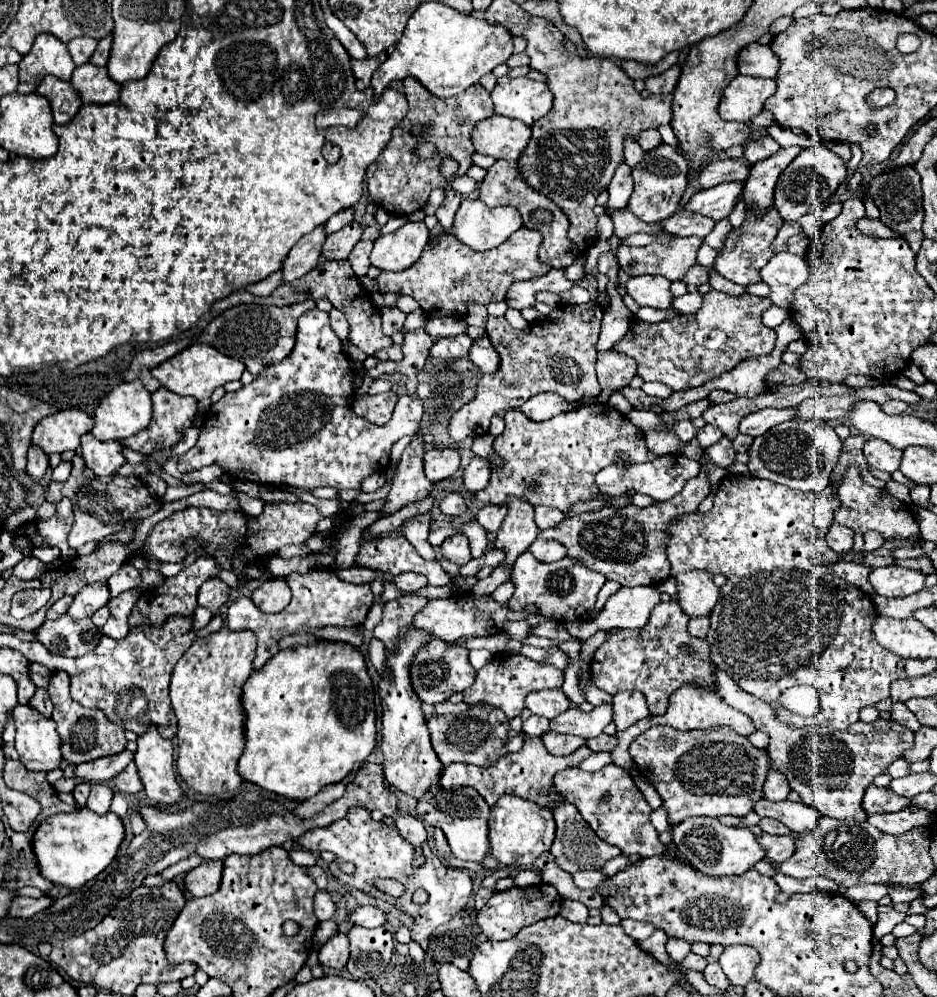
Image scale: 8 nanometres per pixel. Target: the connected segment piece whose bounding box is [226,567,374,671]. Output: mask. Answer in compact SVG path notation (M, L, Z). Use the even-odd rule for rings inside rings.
M326 567L312 569L304 575L292 573L292 575L286 577L286 583L292 589L292 601L284 611L280 611L276 615L262 613L254 605L252 599L244 597L244 595L234 599L232 605L228 607L228 613L226 613L228 629L232 629L232 631L250 629L258 639L256 659L252 663L254 671L260 671L266 665L266 661L270 661L280 651L278 641L282 637L292 635L292 633L300 633L300 629L310 633L312 629L324 629L324 627L346 627L346 629L360 627L364 623L364 617L366 617L368 609L374 603L368 583L362 583L362 585L346 583L336 575L334 569L326 569Z

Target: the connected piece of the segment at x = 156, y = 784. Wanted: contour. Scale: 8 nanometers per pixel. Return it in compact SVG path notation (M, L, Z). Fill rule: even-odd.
M156 727L146 729L138 737L138 751L134 763L138 767L140 781L144 785L146 797L160 803L172 805L182 795L174 775L174 747L172 741L160 737Z

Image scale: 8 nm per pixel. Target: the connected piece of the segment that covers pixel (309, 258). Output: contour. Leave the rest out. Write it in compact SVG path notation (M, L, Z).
M316 227L310 235L304 235L286 255L282 263L282 283L292 283L294 279L310 273L320 261L320 249L326 239L324 227Z

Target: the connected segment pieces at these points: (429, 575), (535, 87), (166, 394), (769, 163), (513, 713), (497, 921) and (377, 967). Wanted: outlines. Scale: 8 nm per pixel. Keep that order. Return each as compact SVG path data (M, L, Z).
M392 531L380 537L382 541L360 547L360 553L356 557L356 563L360 567L386 571L392 575L398 575L404 571L416 571L426 575L428 585L436 585L436 587L450 585L450 575L442 569L442 565L436 559L424 561L402 533Z
M500 77L490 93L494 113L520 119L526 125L534 125L552 107L552 93L546 83L532 81L528 77Z
M160 387L152 393L150 425L124 443L142 455L150 455L158 449L168 449L172 447L172 443L178 443L178 439L182 439L184 431L192 425L194 413L194 397L180 397Z
M788 147L780 149L770 159L764 159L750 169L750 177L744 185L744 203L746 211L758 215L764 215L766 211L774 209L774 187L780 177L780 173L792 163L792 159L800 153L800 147Z
M502 651L502 653L496 653L492 661L476 673L476 681L462 695L468 705L488 703L502 709L508 719L514 719L524 709L524 699L528 693L542 691L542 689L558 689L562 685L562 679L564 679L564 673L554 665L542 665L524 655Z
M540 883L536 887L512 887L508 891L496 891L492 895L492 899L480 909L478 913L478 927L482 929L482 933L492 939L492 941L504 941L514 937L520 927L524 925L532 925L536 921L554 917L560 913L562 907L562 897L558 895L558 891L546 883Z
M352 925L348 931L348 939L350 939L350 961L346 965L348 973L360 981L378 977L386 969L394 953L392 933L386 927L364 929Z

